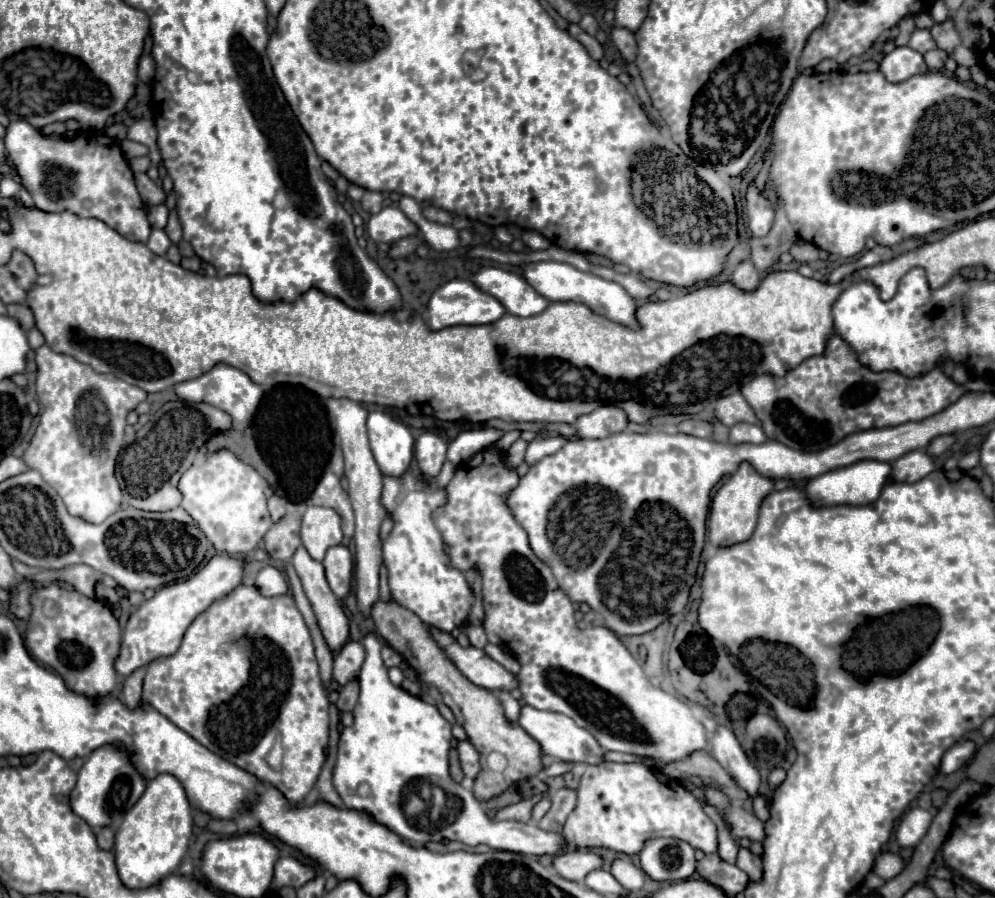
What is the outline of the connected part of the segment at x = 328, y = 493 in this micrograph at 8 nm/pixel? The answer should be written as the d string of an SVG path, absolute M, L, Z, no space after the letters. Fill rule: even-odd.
M328 472L320 480L320 484L314 490L314 504L336 510L342 518L344 536L352 538L352 534L354 534L354 512L352 512L352 506L350 506L350 498L348 498L346 490L342 488L340 478L336 474Z

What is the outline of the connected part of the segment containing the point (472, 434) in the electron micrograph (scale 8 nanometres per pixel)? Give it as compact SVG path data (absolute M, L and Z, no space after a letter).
M472 428L460 432L450 444L448 444L448 460L454 464L464 464L470 460L476 452L490 446L492 442L500 440L504 432L498 428Z

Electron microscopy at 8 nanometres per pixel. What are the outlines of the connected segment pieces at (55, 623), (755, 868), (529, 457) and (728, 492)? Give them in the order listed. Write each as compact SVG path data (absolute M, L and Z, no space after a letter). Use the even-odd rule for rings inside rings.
M58 584L38 586L30 596L32 614L28 618L28 630L26 630L26 646L30 654L40 660L42 664L54 668L66 686L74 692L86 694L86 696L106 696L114 690L116 684L116 670L114 660L120 650L120 624L112 614L112 608L96 598L88 598L76 590L64 590Z
M740 848L736 866L738 866L740 870L744 870L744 872L750 876L752 882L760 880L760 876L762 876L762 862L758 862L758 856L754 856L754 854L752 854L750 850L746 850L746 848Z
M552 436L552 438L536 438L530 442L528 450L526 450L526 462L528 464L534 464L538 462L540 458L548 456L548 454L554 454L556 450L560 450L564 446L566 438L562 436Z
M742 462L740 468L722 484L722 488L712 498L710 518L708 518L708 540L716 548L726 548L748 540L756 528L760 504L772 490L774 482L770 478L760 476L748 462Z

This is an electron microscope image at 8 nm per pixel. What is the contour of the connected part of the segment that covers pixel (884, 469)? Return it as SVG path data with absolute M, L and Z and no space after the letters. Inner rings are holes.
M860 460L808 480L804 486L804 494L808 496L808 500L812 500L812 504L872 504L872 500L880 496L884 484L890 480L890 472L892 466L888 462Z

